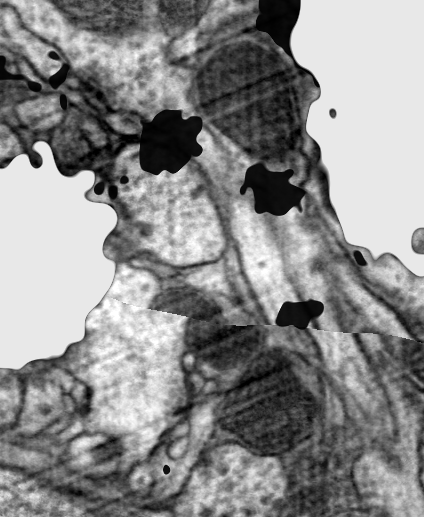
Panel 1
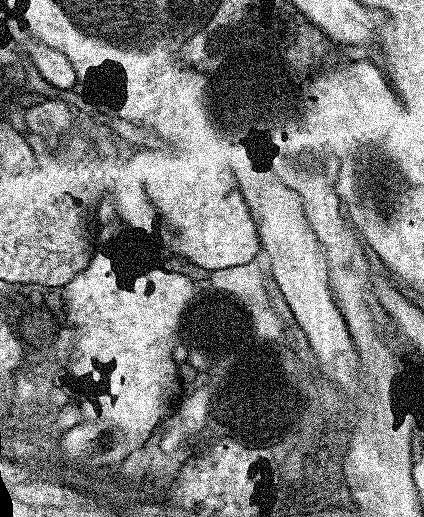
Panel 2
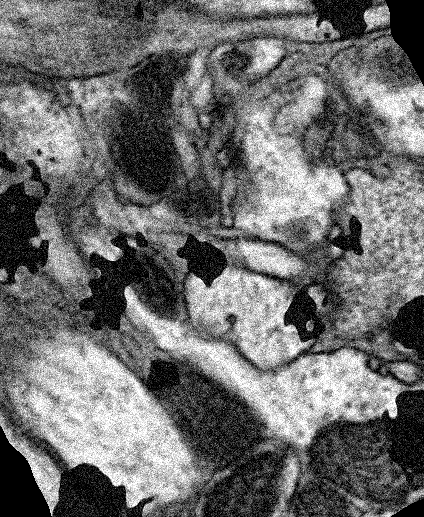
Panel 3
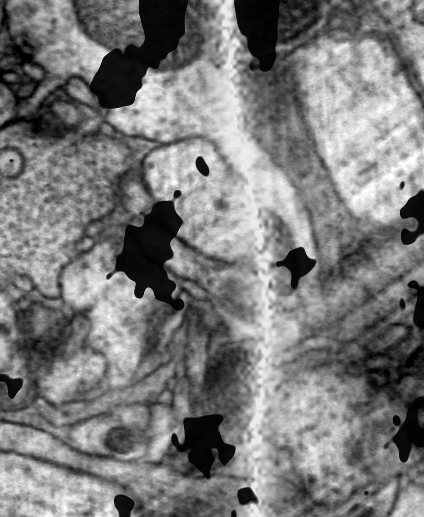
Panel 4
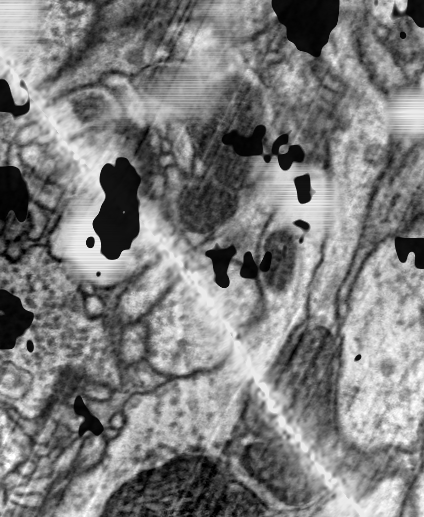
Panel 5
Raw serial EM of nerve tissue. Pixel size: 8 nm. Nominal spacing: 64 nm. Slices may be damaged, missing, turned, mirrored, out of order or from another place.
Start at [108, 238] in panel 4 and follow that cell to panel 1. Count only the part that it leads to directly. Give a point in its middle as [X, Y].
[128, 341]

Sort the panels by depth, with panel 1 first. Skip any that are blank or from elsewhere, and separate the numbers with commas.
1, 2, 5, 3, 4

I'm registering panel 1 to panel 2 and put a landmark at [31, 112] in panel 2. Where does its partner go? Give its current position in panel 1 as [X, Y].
[23, 105]

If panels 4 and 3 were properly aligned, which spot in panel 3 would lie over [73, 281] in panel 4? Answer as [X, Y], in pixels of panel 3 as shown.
[336, 192]

